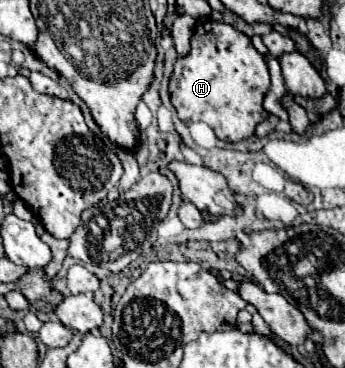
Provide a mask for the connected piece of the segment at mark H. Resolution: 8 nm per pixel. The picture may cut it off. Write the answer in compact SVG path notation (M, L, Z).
M214 19L200 21L192 35L192 49L188 55L176 59L168 85L172 105L186 125L204 121L214 129L218 139L228 143L252 137L256 125L268 117L262 107L268 89L270 75L266 59L252 47L250 37Z

